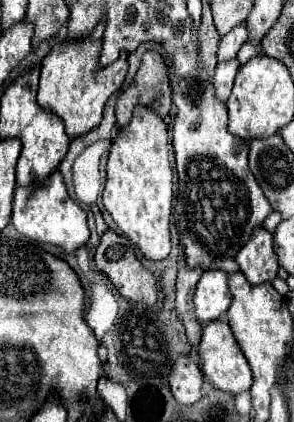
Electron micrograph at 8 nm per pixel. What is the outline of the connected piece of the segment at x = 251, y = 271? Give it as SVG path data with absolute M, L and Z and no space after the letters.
M255 228L249 242L235 256L241 272L251 284L263 284L277 278L277 256L273 252L273 236L265 228Z

